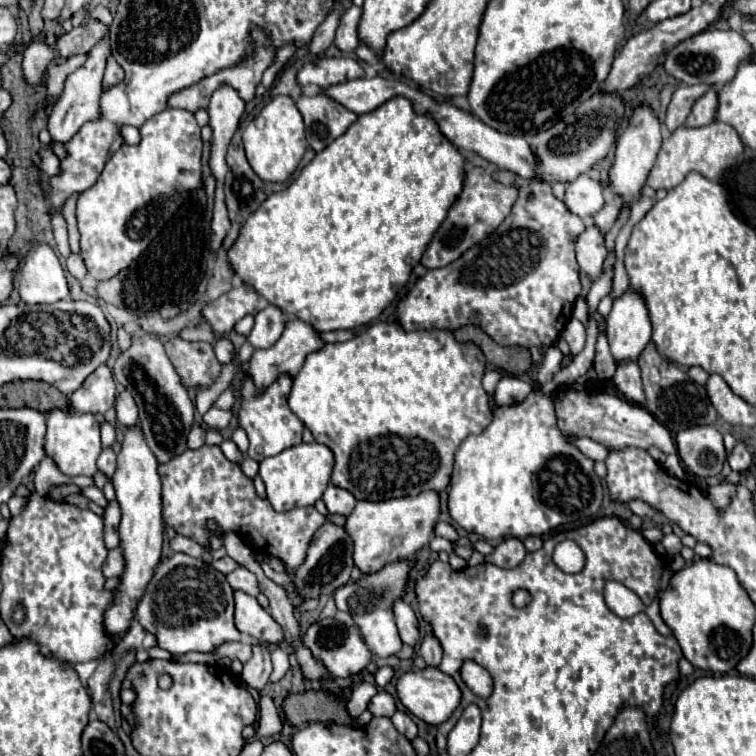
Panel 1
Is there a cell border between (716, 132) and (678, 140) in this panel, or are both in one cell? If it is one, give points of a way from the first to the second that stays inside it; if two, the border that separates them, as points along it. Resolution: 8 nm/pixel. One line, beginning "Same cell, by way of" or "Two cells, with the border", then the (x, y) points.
Same cell, by way of (697, 135)

